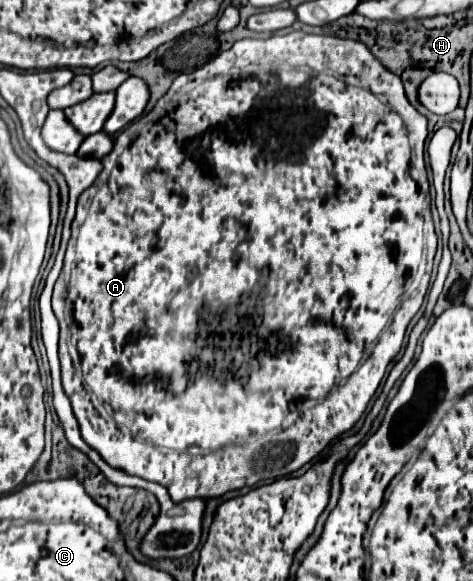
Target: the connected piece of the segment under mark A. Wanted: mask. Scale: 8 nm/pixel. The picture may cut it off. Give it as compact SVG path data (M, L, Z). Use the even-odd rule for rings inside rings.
M291 32L291 34L271 36L271 38L245 38L245 40L235 42L229 50L217 54L205 66L201 66L193 72L179 74L173 80L169 92L155 104L155 108L147 116L141 116L139 120L135 120L129 128L125 128L115 138L113 152L123 152L123 154L117 158L117 164L115 164L115 156L105 156L103 164L111 162L111 166L115 166L107 184L103 184L97 189L91 202L88 201L88 189L80 195L75 218L71 224L71 237L65 253L62 272L54 285L52 309L60 326L58 353L61 374L63 374L63 390L67 392L67 398L71 400L71 406L73 406L75 418L79 422L83 440L93 450L97 450L99 456L109 466L113 466L121 472L127 472L129 476L139 476L143 480L157 482L157 484L167 488L171 500L183 502L187 498L221 498L223 494L227 494L231 490L241 490L245 486L253 488L261 482L289 476L291 472L295 472L301 466L305 466L307 462L311 462L333 438L351 430L355 426L355 422L363 416L363 412L365 412L369 400L373 398L373 394L377 392L389 362L401 350L405 330L407 330L411 318L421 308L423 298L425 298L425 294L429 290L429 284L431 284L431 272L438 238L435 233L434 222L431 220L431 208L429 208L431 198L429 198L429 182L427 182L424 159L426 140L427 118L423 114L419 114L409 104L409 100L405 96L405 90L403 90L403 84L401 84L401 78L397 74L393 74L391 70L387 70L369 52L369 48L363 42L357 42L357 40L337 38L337 36L317 36L317 34L305 34L305 32ZM231 308L235 308L235 348L231 348L231 320L227 320L227 316L231 316ZM217 314L219 314L219 368L215 368L215 364L217 364L217 354L215 354L217 340L215 338L217 336L213 332L217 328ZM199 338L201 338L201 358L197 356L197 340Z

